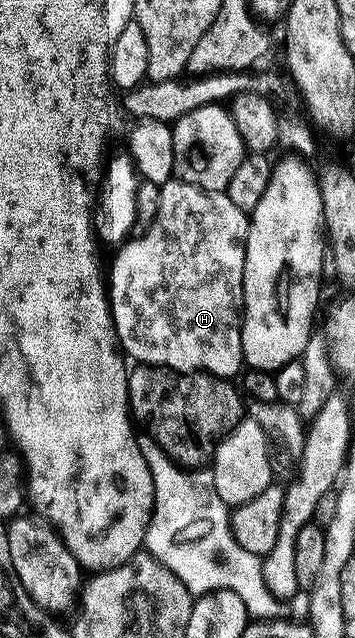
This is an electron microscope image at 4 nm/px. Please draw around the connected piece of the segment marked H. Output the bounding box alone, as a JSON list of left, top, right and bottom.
[110,180,249,380]

